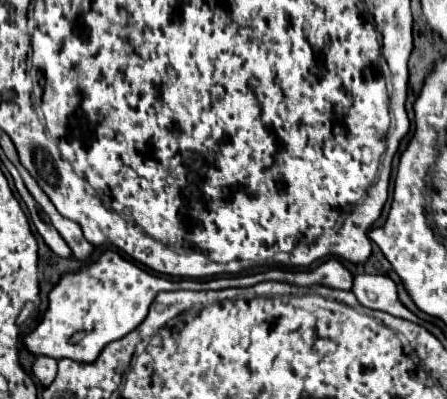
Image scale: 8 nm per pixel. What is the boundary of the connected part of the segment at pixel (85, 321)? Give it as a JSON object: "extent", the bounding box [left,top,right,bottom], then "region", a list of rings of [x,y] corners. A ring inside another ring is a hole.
{"extent":[24,251,352,363],"region":[[[104,251],[98,261],[92,265],[84,265],[78,273],[68,273],[60,279],[60,283],[48,295],[48,309],[42,317],[42,323],[24,337],[24,345],[34,355],[48,355],[54,359],[76,359],[84,363],[92,363],[98,359],[100,351],[116,339],[122,339],[130,331],[134,331],[148,315],[148,307],[160,291],[176,291],[176,289],[226,289],[226,287],[250,287],[260,281],[284,281],[292,285],[324,285],[330,289],[352,289],[352,273],[338,261],[328,259],[316,269],[310,271],[284,271],[284,269],[270,269],[256,275],[236,275],[218,277],[210,281],[196,281],[196,279],[180,279],[170,281],[160,275],[152,275],[146,269],[138,267],[134,261],[124,259],[118,251]]]}

